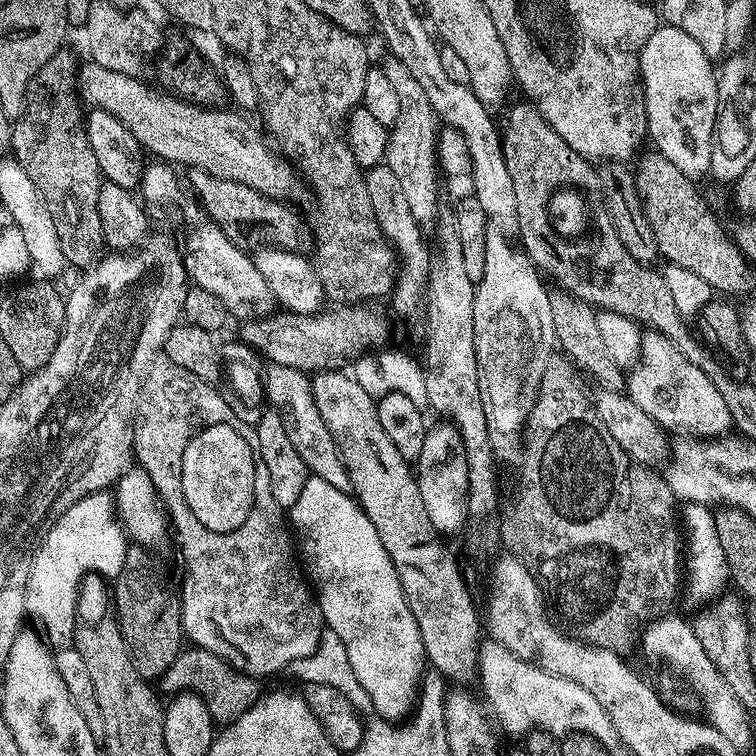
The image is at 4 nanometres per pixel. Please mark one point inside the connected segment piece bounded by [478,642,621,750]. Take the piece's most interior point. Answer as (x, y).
(528, 697)

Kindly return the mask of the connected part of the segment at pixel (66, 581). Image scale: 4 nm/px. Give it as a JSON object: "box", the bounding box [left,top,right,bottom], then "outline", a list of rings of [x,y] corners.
{"box":[24,491,130,650],"outline":[[[111,491],[90,492],[81,497],[47,525],[44,541],[42,536],[32,557],[28,595],[24,598],[25,613],[44,631],[43,639],[56,650],[69,647],[76,639],[76,592],[81,580],[89,573],[103,578],[117,576],[126,562],[130,543]]]}

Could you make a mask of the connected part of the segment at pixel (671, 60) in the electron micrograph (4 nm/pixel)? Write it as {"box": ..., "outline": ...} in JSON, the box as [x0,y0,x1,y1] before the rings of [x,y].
{"box":[640,23,718,178],"outline":[[[665,23],[657,26],[654,34],[650,34],[646,46],[642,46],[640,55],[640,78],[644,86],[646,102],[646,118],[648,119],[648,135],[651,143],[656,143],[655,151],[661,156],[670,158],[682,174],[699,178],[712,166],[712,145],[716,138],[716,111],[718,110],[718,94],[716,93],[717,69],[713,61],[706,58],[706,53],[686,30],[675,28]]]}

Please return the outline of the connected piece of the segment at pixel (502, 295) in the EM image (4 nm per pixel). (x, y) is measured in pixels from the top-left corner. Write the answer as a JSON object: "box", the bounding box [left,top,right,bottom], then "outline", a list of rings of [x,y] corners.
{"box":[474,230,557,460],"outline":[[[490,230],[486,234],[486,270],[482,270],[482,278],[475,281],[474,358],[478,366],[478,394],[482,394],[482,410],[488,423],[489,437],[494,441],[499,459],[501,456],[508,460],[516,451],[521,451],[522,433],[540,396],[542,374],[546,374],[546,366],[557,343],[554,314],[550,314],[549,289],[544,289],[545,281],[523,247],[515,243],[512,245],[504,236],[507,235],[500,230]]]}

